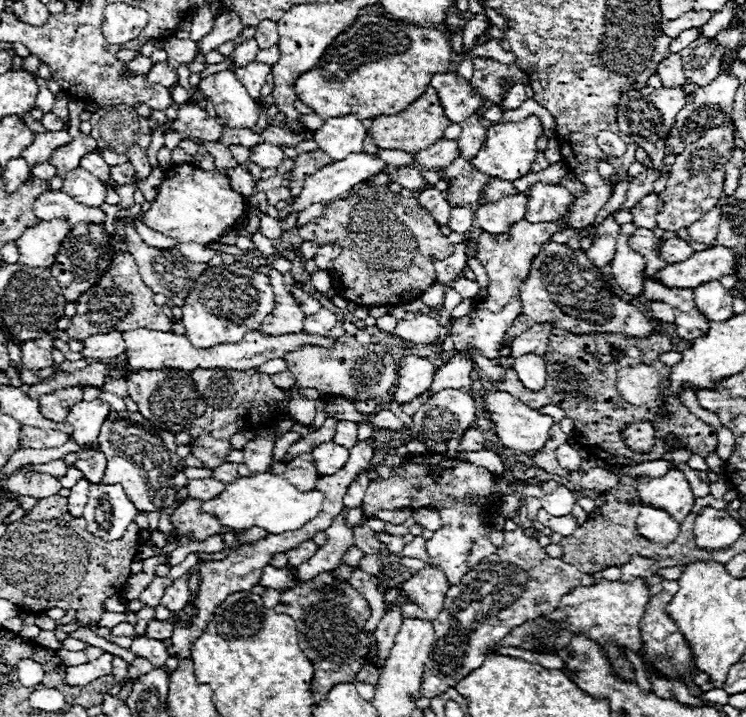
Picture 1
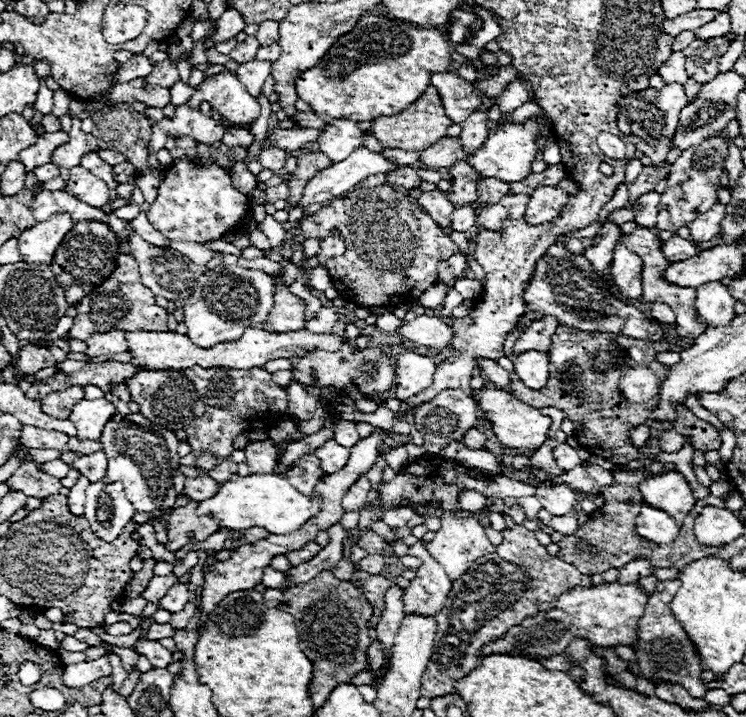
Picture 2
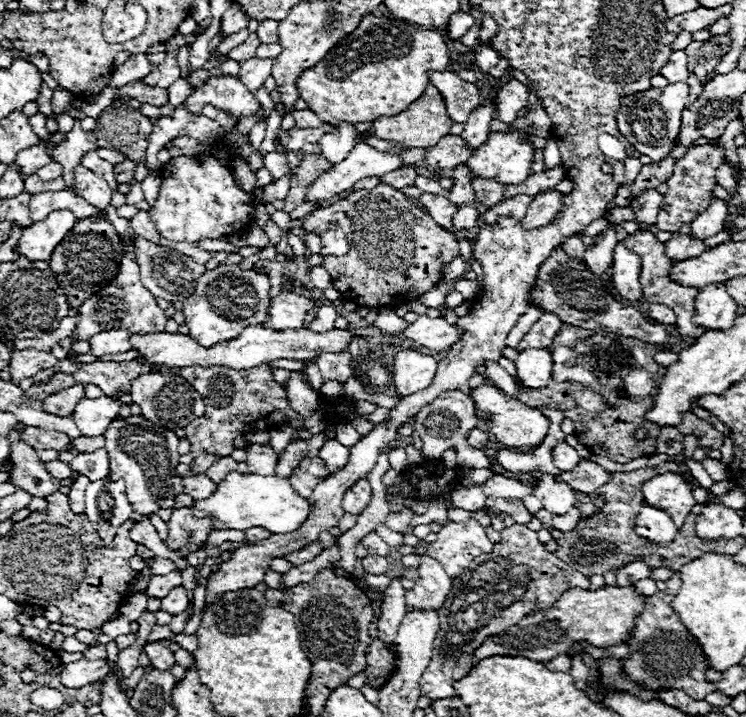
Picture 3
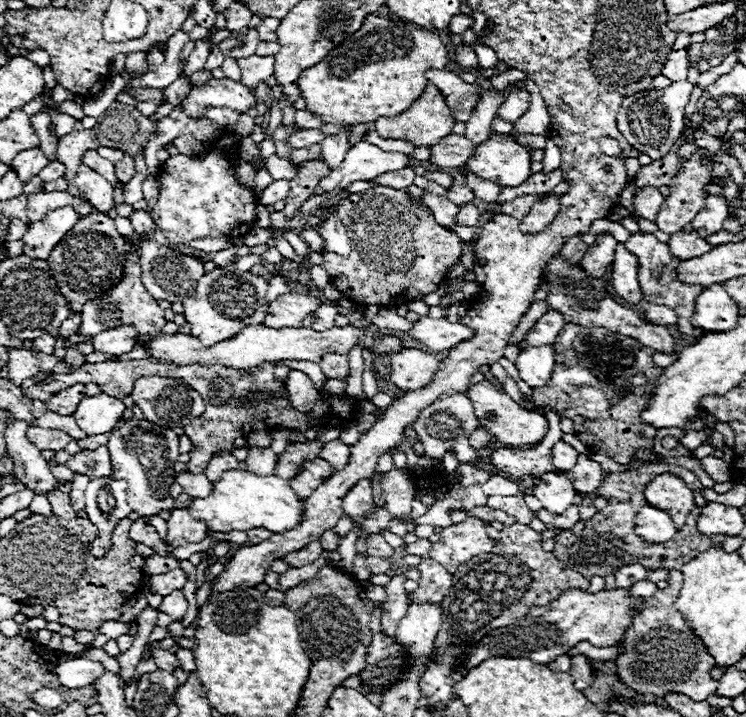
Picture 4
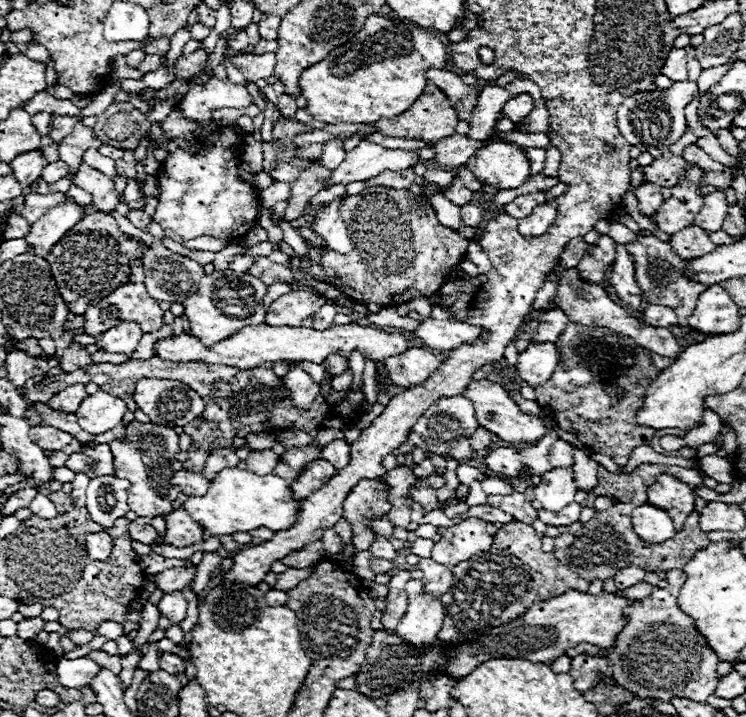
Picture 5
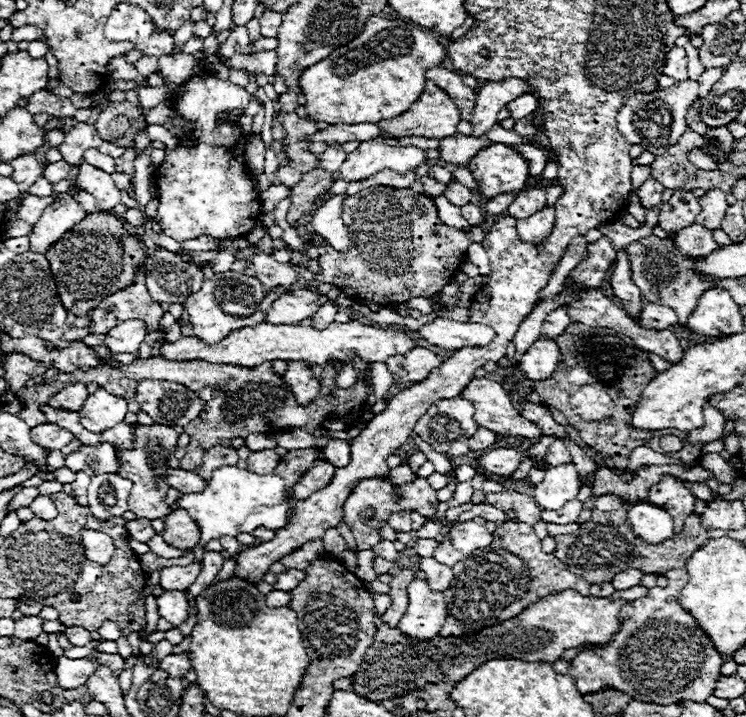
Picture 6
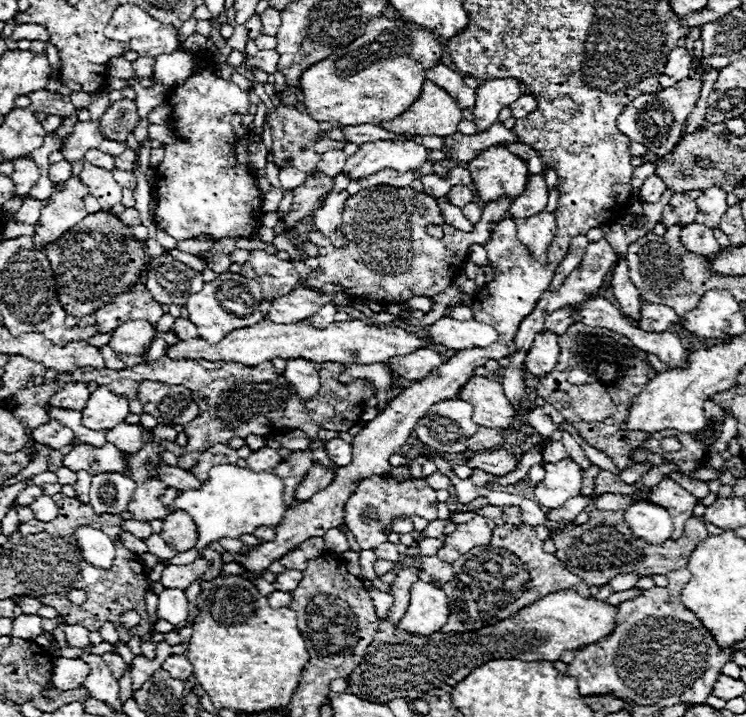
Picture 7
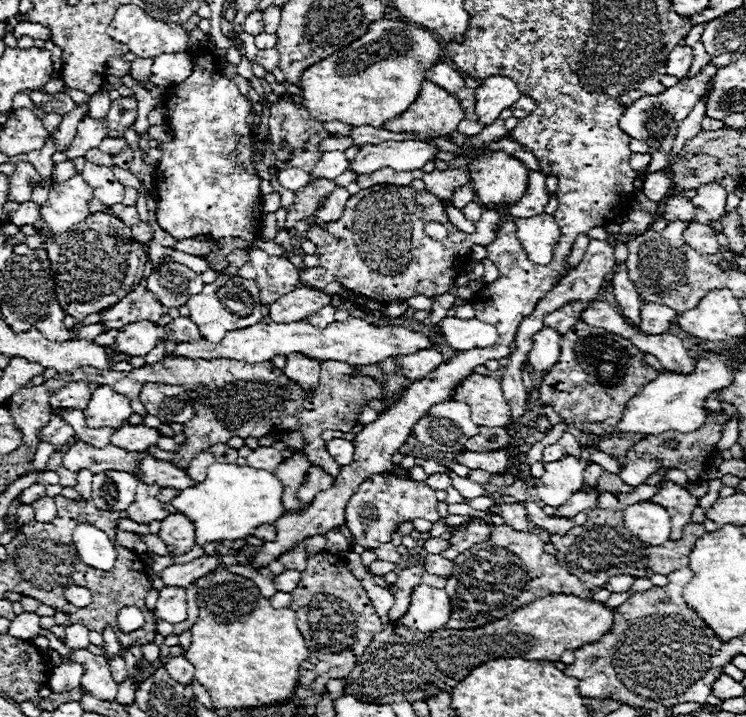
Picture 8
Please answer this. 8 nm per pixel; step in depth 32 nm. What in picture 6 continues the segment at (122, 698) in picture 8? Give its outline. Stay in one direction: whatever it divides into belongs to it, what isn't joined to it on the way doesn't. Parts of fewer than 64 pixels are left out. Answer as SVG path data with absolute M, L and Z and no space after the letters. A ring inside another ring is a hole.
M132 656L130 660L126 660L126 668L124 668L124 672L120 674L120 678L118 678L124 696L126 696L126 692L130 690L130 684L132 684L132 668L134 668L134 660L136 660L136 656Z

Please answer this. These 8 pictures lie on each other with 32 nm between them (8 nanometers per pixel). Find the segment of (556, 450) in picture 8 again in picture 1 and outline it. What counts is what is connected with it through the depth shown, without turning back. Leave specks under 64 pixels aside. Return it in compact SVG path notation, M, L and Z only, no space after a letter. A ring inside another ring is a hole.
M562 444L562 446L556 448L556 460L566 470L576 470L582 464L582 458L580 458L578 450L572 448L570 444Z

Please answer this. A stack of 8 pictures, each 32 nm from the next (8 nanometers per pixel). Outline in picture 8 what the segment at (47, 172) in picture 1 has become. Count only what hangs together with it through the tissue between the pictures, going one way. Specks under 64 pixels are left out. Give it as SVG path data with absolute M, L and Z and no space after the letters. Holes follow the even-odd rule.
M66 160L66 162L60 162L60 164L54 164L54 180L56 182L64 182L64 180L70 180L72 176L76 176L76 166L72 160Z

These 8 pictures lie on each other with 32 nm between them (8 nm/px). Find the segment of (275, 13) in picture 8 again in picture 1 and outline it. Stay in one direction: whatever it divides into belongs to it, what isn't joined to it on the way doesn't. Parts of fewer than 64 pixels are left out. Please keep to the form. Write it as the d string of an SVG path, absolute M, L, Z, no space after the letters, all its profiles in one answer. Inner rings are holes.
M264 20L258 28L256 28L256 34L254 34L256 42L260 48L268 48L272 44L278 44L278 24L272 22L272 20Z

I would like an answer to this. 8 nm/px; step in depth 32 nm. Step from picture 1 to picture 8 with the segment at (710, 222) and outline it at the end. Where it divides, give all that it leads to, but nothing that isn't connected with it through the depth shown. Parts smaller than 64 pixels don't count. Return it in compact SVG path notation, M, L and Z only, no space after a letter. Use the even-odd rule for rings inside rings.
M708 182L696 188L696 196L692 198L692 204L696 208L696 222L710 224L710 220L722 218L726 208L726 196L728 192L718 182Z

